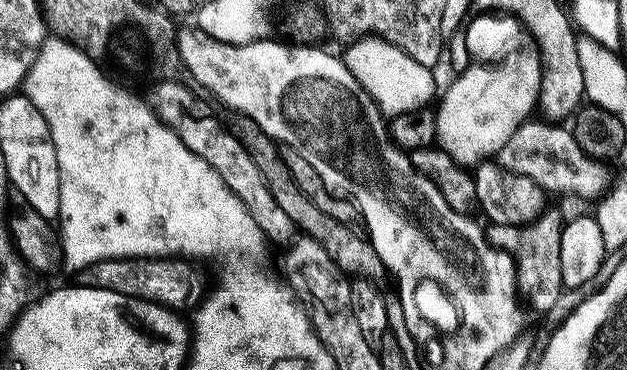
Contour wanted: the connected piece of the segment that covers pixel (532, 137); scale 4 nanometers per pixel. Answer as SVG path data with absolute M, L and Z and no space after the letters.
M530 120L521 125L519 131L519 142L521 138L521 166L519 165L519 173L527 176L527 180L535 180L535 184L539 184L539 188L550 195L574 194L577 198L600 199L611 185L611 174L609 178L609 170L605 167L608 165L602 164L596 159L588 158L583 152L583 148L579 148L579 144L573 138L572 129L565 127L564 130L561 127L564 125L554 124L549 120L544 121L536 122L536 120Z

